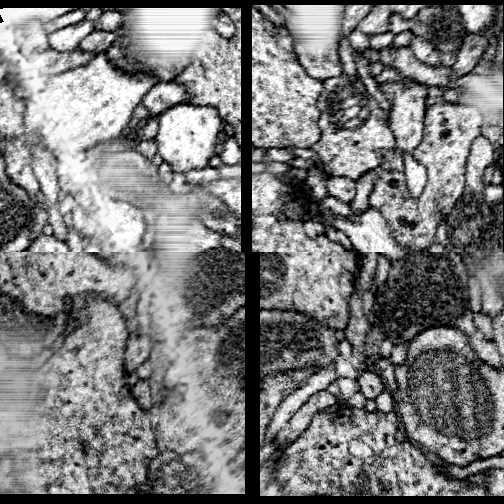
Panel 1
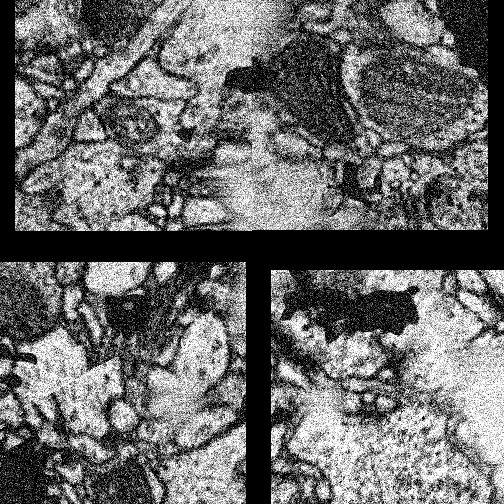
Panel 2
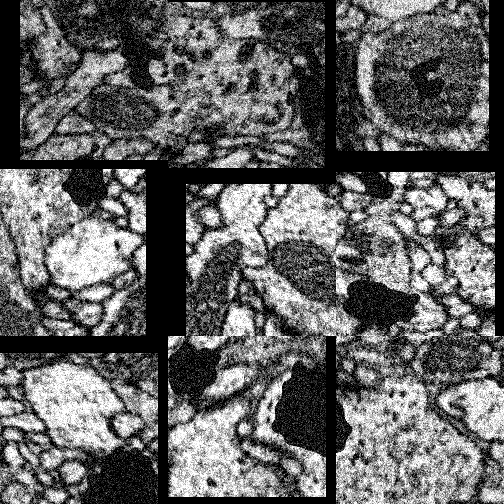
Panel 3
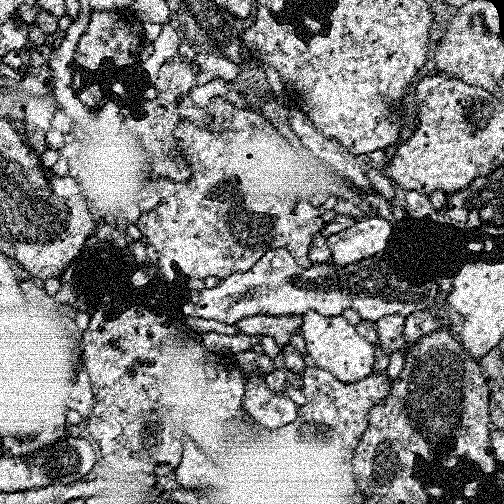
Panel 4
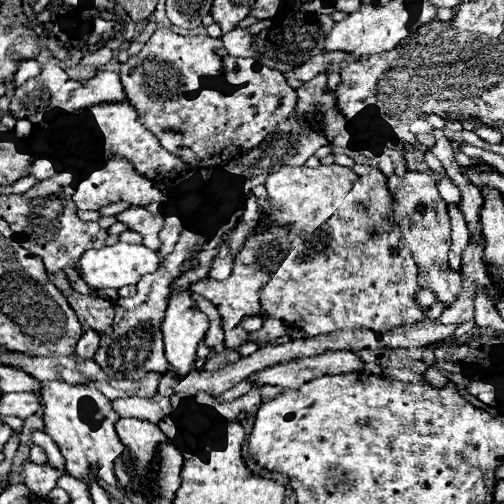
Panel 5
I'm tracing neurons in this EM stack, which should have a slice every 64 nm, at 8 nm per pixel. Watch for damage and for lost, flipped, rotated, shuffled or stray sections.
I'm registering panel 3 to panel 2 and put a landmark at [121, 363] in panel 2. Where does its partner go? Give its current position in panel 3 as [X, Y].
[111, 384]

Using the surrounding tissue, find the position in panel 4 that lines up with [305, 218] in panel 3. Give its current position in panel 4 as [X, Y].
[201, 250]

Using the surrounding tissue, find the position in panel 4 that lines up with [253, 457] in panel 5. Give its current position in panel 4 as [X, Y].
[415, 128]

